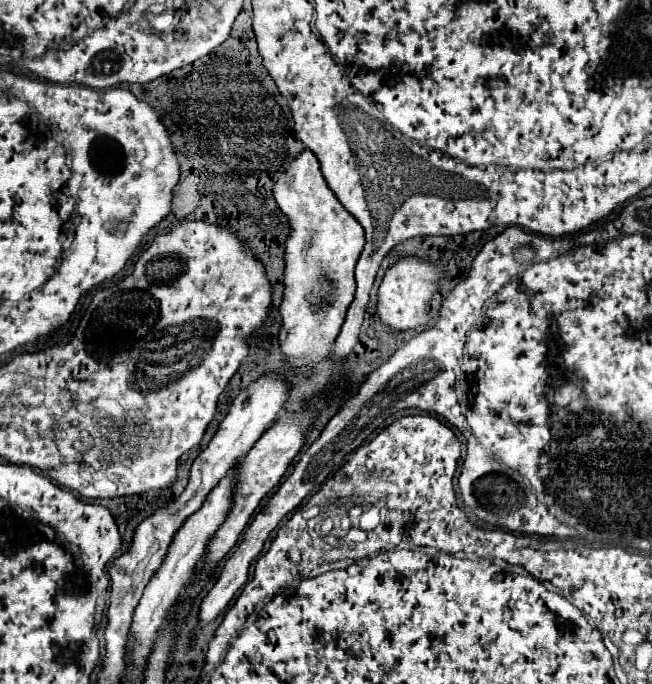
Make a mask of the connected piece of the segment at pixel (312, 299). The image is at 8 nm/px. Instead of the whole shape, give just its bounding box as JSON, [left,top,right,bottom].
[274,149,364,373]

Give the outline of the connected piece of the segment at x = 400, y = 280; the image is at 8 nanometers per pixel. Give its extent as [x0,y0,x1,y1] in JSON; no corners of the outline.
[378,259,442,331]

